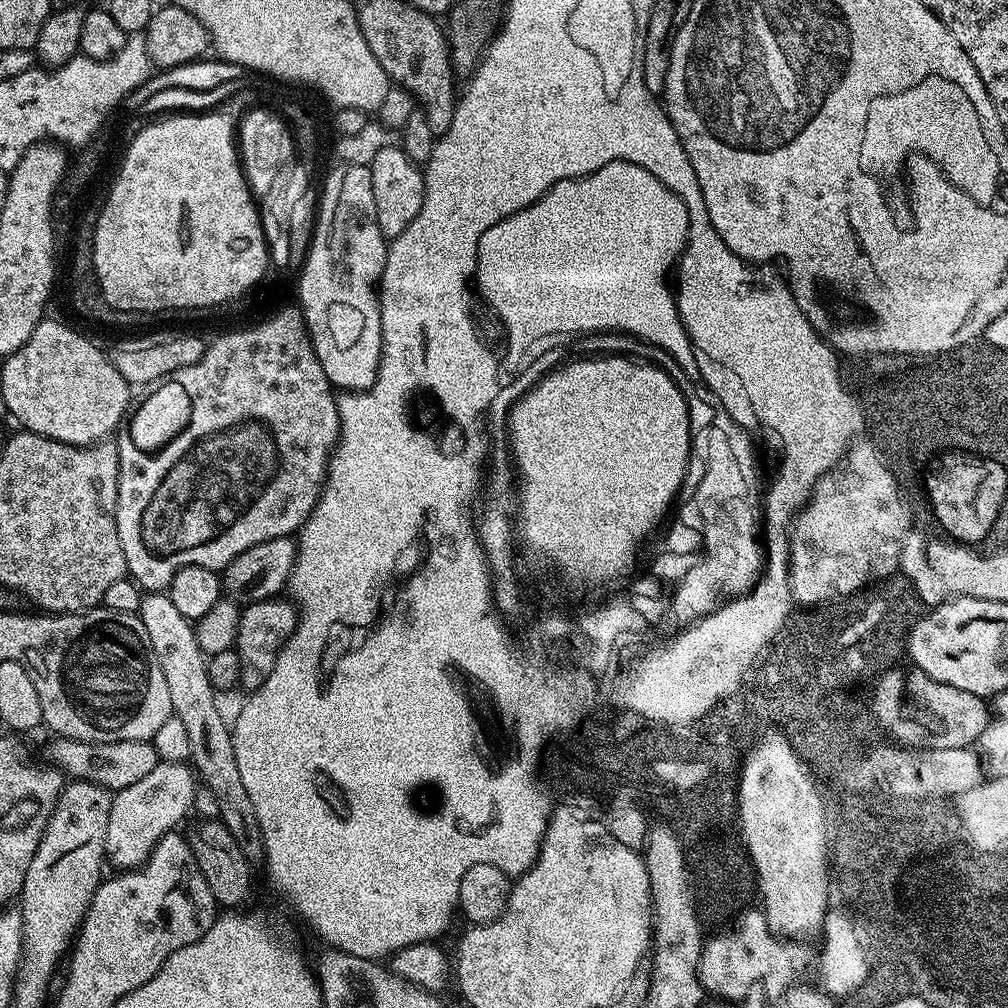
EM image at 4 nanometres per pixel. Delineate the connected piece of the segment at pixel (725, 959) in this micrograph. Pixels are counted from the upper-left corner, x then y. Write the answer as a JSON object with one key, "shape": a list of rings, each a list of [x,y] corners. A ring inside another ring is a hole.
{"shape":[[[763,911],[748,912],[740,920],[740,925],[733,932],[721,938],[720,944],[705,943],[700,953],[700,972],[705,993],[721,996],[724,1000],[740,1000],[755,984],[765,984],[772,992],[784,992],[795,980],[800,980],[812,964],[812,952],[804,942],[785,938],[769,931],[768,920]]]}

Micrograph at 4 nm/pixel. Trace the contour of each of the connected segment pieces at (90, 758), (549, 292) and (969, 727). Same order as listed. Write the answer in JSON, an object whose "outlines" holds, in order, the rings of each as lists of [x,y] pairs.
{"outlines":[[[[57,739],[52,748],[53,761],[71,779],[93,781],[112,792],[140,781],[154,770],[160,759],[151,741],[119,740],[112,743],[86,743],[84,740]]],[[[615,160],[610,162],[606,166],[602,166],[598,170],[594,170],[590,174],[585,176],[574,176],[570,180],[560,180],[557,184],[552,185],[544,195],[539,196],[534,203],[530,206],[526,206],[522,210],[518,210],[514,214],[510,214],[506,218],[502,218],[502,222],[498,222],[494,226],[490,226],[490,230],[486,230],[486,234],[482,234],[482,238],[478,242],[478,254],[476,255],[476,274],[474,277],[475,287],[478,289],[480,287],[480,292],[482,295],[488,299],[488,304],[493,308],[494,311],[500,315],[500,320],[504,323],[504,332],[508,335],[506,339],[506,346],[512,350],[512,360],[516,360],[516,356],[520,356],[520,348],[524,348],[524,344],[536,344],[536,340],[544,340],[544,336],[552,336],[552,332],[574,332],[577,336],[581,334],[623,334],[625,336],[635,336],[637,340],[643,342],[646,345],[651,345],[653,349],[660,349],[665,351],[670,358],[674,358],[678,366],[684,372],[685,377],[688,380],[692,379],[699,381],[701,379],[699,372],[699,362],[695,360],[695,351],[692,340],[688,336],[688,331],[684,328],[684,323],[680,321],[680,312],[676,309],[676,298],[674,295],[673,285],[670,283],[668,285],[668,275],[673,275],[674,269],[677,267],[678,261],[684,255],[684,245],[688,243],[688,211],[686,206],[677,198],[677,196],[672,193],[671,190],[667,188],[662,182],[658,182],[658,178],[654,178],[654,174],[650,174],[650,170],[646,170],[642,166],[634,166],[630,162],[625,160]]],[[[898,666],[894,690],[900,695],[905,709],[913,713],[920,712],[920,716],[917,713],[910,715],[910,724],[930,730],[942,749],[960,750],[970,747],[972,742],[977,743],[983,737],[983,732],[990,723],[990,708],[987,708],[987,701],[983,697],[958,690],[946,682],[938,682],[918,667],[908,666],[905,670]]]]}

